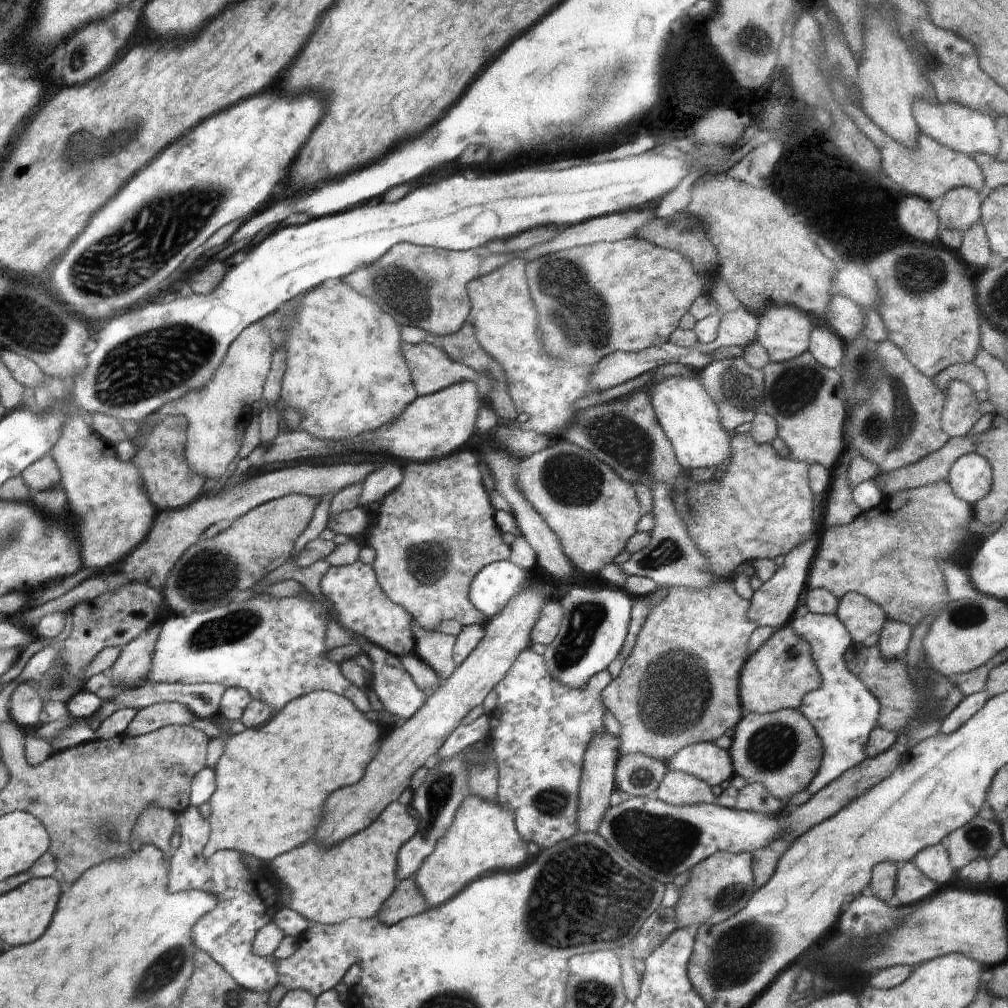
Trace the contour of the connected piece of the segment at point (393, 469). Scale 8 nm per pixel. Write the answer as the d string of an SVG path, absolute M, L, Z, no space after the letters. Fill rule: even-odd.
M395 463L378 465L374 472L368 474L368 478L362 484L362 492L358 498L359 506L371 506L374 502L381 501L392 490L396 490L403 480L402 469Z

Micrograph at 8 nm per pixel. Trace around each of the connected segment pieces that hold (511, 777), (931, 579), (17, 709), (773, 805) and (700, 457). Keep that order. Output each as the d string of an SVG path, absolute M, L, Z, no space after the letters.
M528 648L496 686L498 704L489 741L498 768L497 802L515 814L518 834L526 842L536 842L540 849L568 840L578 832L576 804L580 804L580 774L592 738L605 730L602 716L606 708L601 693L612 680L610 672L604 670L590 678L584 690L564 686L549 674L544 656Z
M938 482L922 486L916 490L898 490L896 494L882 495L876 508L862 512L854 520L824 527L820 533L818 554L814 558L813 572L810 573L810 588L825 588L837 599L844 594L854 592L862 594L870 602L878 604L888 620L904 622L911 628L918 626L926 616L937 616L949 604L946 581L938 560L954 561L962 564L968 558L974 546L974 534L968 530L968 524L974 520L974 512L969 502L960 500L947 482Z
M22 681L18 688L12 688L11 714L13 720L22 728L34 728L44 712L44 700L40 698L40 692Z
M747 784L737 791L736 804L734 805L736 810L772 814L774 816L774 814L780 813L785 809L785 804L778 800L776 796L770 794L763 784Z
M690 374L666 375L656 381L649 390L649 399L657 413L658 422L666 438L673 445L678 464L689 469L727 468L732 450L732 435L720 423L718 406L705 388L700 386L696 376Z

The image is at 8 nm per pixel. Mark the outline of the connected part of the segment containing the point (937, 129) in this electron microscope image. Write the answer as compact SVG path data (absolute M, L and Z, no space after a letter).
M914 100L913 115L920 124L921 132L928 134L930 138L934 138L936 142L942 142L942 146L948 146L952 150L964 152L971 157L976 154L988 154L988 156L996 157L1001 146L1000 133L996 128L996 122L986 116L980 114L974 108L968 108L964 104L958 102L928 102L928 100Z

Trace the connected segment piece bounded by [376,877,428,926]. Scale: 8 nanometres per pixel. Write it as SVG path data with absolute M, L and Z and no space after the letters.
M414 877L402 879L397 889L394 889L392 896L388 898L376 916L378 922L392 926L398 920L404 920L408 916L416 916L426 910L426 898L418 890Z

